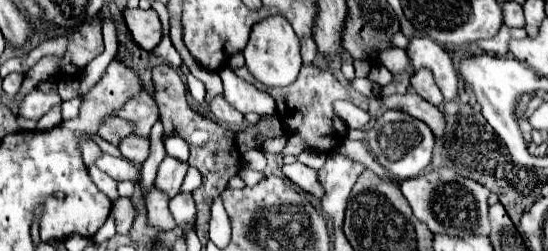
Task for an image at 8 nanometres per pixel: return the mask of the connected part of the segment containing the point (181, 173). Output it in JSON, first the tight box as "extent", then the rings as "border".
{"extent":[154,156,188,198],"border":[[[166,156],[162,160],[162,164],[160,164],[160,168],[158,168],[158,176],[156,176],[154,186],[160,192],[168,194],[168,198],[174,198],[180,192],[180,186],[182,186],[182,180],[186,176],[186,170],[188,170],[188,164]]]}

